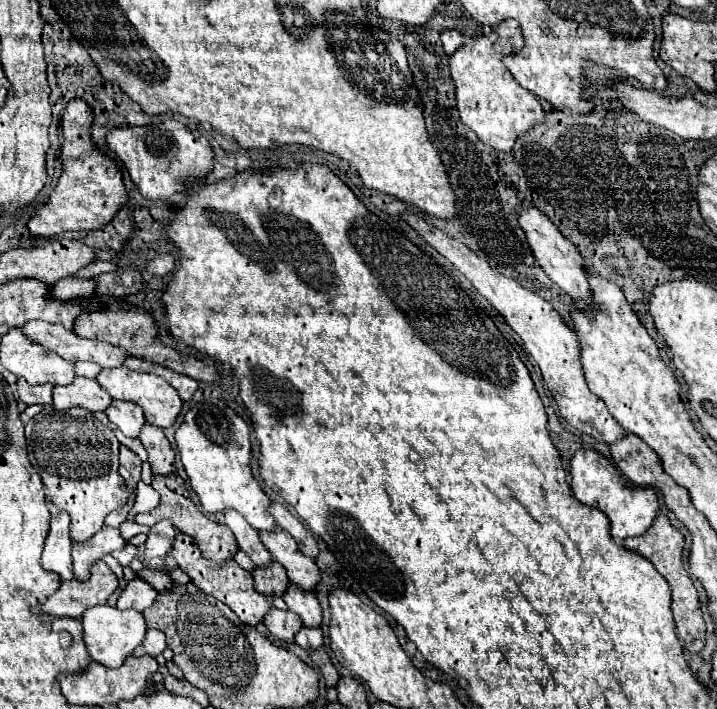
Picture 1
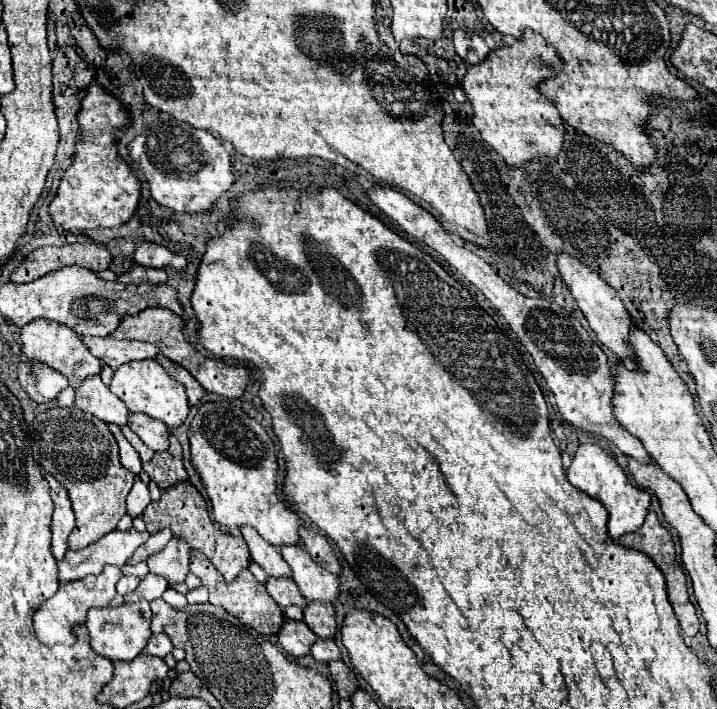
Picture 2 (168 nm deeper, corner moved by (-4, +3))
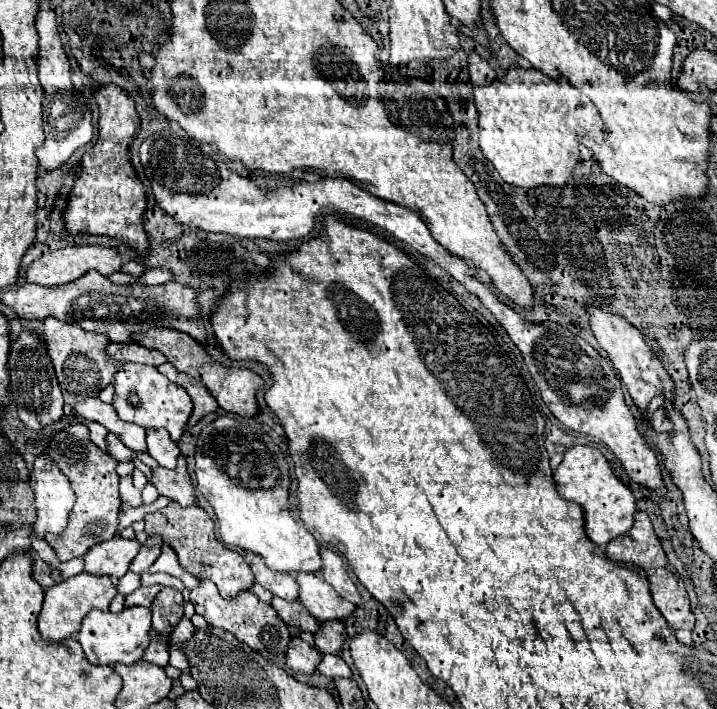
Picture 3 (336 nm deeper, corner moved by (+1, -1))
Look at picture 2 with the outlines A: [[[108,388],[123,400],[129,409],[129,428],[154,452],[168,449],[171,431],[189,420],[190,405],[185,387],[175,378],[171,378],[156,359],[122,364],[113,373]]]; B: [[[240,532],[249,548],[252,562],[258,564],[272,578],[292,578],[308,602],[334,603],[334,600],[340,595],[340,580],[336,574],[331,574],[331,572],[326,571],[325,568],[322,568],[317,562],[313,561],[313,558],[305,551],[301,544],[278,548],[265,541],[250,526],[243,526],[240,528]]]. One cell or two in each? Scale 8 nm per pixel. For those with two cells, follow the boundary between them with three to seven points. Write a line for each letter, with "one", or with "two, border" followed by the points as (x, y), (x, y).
A: two, border (130, 413), (139, 412), (160, 419), (170, 431)
B: two, border (279, 548), (280, 555), (290, 567), (290, 576)

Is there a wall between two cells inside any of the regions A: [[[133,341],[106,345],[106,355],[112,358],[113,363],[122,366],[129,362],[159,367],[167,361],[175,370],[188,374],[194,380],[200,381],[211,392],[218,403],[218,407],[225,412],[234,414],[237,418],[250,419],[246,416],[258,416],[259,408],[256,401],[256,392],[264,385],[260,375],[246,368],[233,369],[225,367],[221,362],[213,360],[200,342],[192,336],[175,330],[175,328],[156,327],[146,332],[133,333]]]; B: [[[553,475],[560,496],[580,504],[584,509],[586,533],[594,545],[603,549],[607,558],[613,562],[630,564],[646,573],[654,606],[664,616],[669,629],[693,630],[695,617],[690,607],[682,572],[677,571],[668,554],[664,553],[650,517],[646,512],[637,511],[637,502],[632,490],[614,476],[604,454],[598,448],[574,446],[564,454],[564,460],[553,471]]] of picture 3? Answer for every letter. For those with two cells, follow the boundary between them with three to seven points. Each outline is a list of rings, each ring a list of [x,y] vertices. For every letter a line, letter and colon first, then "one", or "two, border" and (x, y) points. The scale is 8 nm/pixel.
A: two, border (133, 341), (148, 348), (158, 350), (167, 360)
B: two, border (636, 510), (633, 514), (634, 520), (629, 530), (621, 535), (617, 535), (602, 548)

